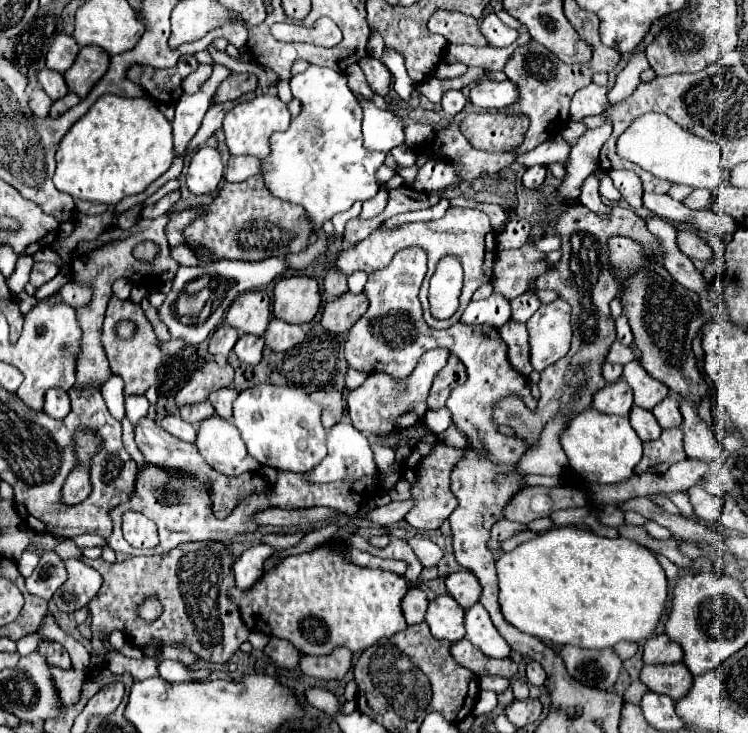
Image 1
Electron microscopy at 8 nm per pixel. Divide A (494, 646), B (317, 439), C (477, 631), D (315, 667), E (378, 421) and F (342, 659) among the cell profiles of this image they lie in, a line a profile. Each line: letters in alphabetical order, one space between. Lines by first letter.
A C
B
D F
E

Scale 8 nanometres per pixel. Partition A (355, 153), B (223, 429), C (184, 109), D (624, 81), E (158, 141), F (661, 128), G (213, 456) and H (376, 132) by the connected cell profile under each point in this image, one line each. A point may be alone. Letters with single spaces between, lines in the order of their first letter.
A
B G
C
D
E
F
H

